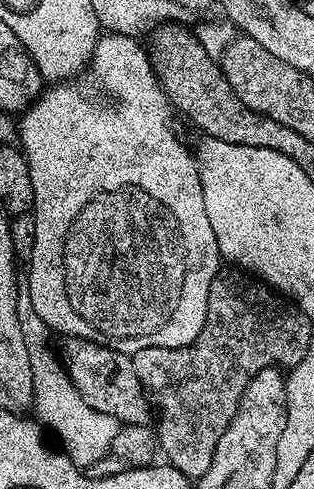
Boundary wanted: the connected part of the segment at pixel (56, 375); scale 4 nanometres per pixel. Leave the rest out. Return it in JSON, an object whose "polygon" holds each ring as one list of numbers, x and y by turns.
{"polygon":[[27,293,18,294,18,324,22,324,22,336,26,340,26,352,30,356,30,368,34,376,36,394,32,397,32,406,36,410,35,417,41,426,53,426,60,433,59,441,75,466,83,468,102,460,110,453,122,423,114,416,106,416,106,412,90,408,90,404,82,400,78,388,62,365,61,355,52,351,53,331,48,329,42,316,34,312,34,304]]}

